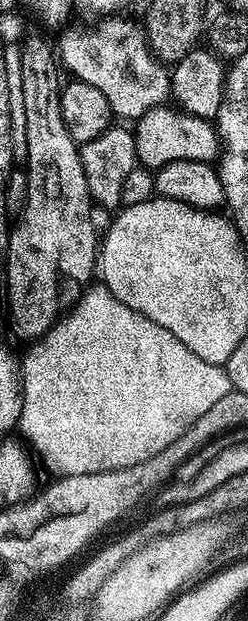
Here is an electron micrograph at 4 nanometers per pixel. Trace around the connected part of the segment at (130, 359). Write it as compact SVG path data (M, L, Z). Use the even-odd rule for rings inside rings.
M104 283L90 284L81 294L80 299L73 304L72 309L58 317L57 322L46 331L44 337L36 338L30 345L33 346L26 351L25 357L23 353L19 361L21 367L19 429L25 432L24 440L31 446L32 452L36 456L38 453L45 460L45 465L51 472L57 473L53 475L61 477L126 469L135 463L143 463L147 459L151 459L151 455L159 455L159 451L163 451L163 447L167 447L167 443L175 443L175 439L179 439L179 435L183 435L191 427L191 423L195 423L195 419L199 419L199 415L211 411L214 403L219 403L219 399L223 399L223 395L231 392L229 376L225 374L222 366L206 363L204 359L199 359L199 355L195 355L195 351L187 351L187 347L183 347L183 343L179 343L179 339L175 339L175 335L171 335L171 331L167 331L167 327L159 327L159 323L155 323L151 319L139 315L139 311L127 307L127 303L119 303L119 299L115 299L115 295L111 295L111 291Z

